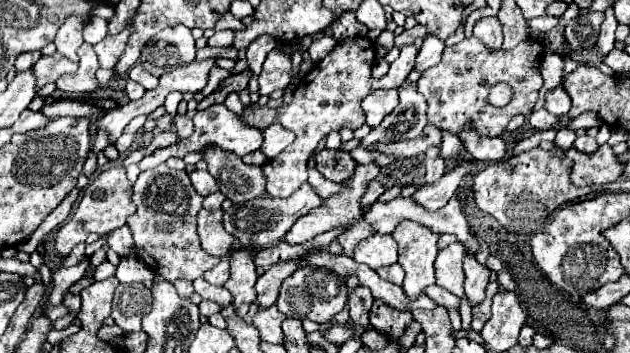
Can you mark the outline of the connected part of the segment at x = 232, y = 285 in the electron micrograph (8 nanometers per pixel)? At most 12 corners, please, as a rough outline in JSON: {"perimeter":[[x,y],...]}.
{"perimeter":[[234,251],[232,275],[224,287],[232,293],[236,317],[246,317],[256,299],[258,279],[248,251]]}

